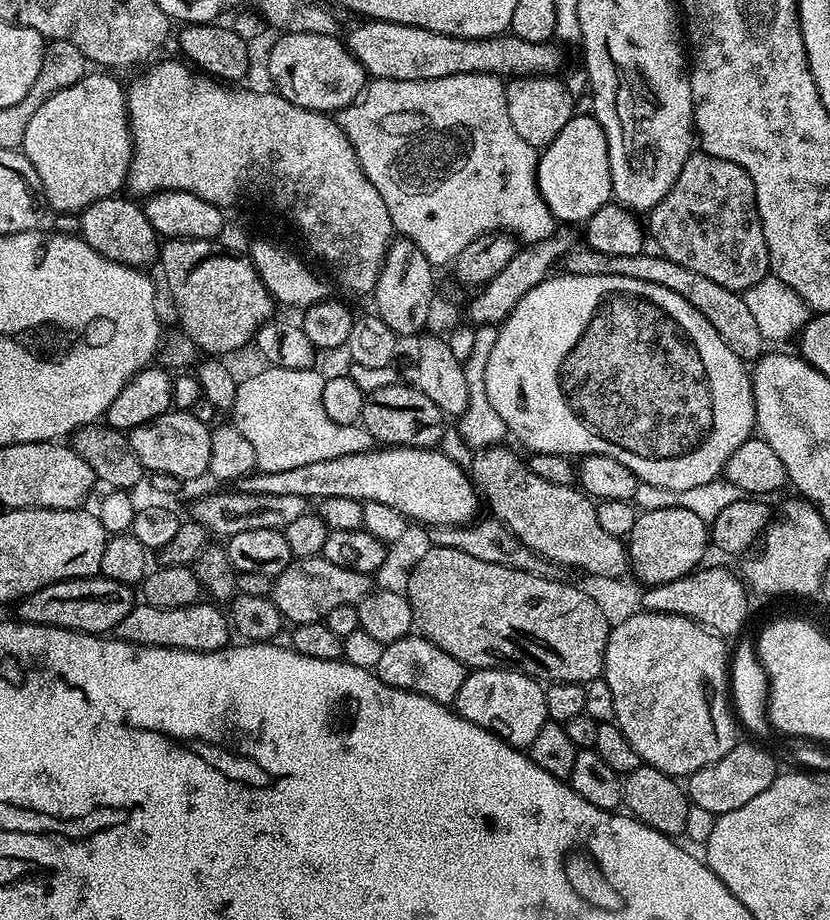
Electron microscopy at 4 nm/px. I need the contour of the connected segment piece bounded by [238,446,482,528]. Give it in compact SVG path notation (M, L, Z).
M380 446L377 452L361 450L358 454L348 454L342 458L332 458L326 462L310 462L307 466L294 466L294 470L282 472L260 472L239 481L241 492L250 494L294 494L294 498L319 502L330 498L354 498L361 502L373 500L394 506L409 521L421 520L427 526L455 528L457 524L470 524L477 519L476 511L482 508L482 500L472 483L472 477L461 465L458 465L445 452L430 448L394 448Z

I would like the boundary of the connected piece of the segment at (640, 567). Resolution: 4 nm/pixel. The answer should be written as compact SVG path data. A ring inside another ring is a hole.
M667 508L640 512L634 530L626 538L626 547L631 575L636 575L641 585L674 582L705 563L704 555L710 552L710 528L705 517L694 514L694 510Z

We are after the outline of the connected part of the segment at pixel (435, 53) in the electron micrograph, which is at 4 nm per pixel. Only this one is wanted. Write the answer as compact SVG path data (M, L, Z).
M361 19L348 32L346 45L352 57L369 77L378 80L429 80L450 78L454 74L486 74L501 78L518 76L556 76L564 56L555 43L522 42L511 34L489 40L467 40L450 34L438 34L409 24L391 24L385 20Z

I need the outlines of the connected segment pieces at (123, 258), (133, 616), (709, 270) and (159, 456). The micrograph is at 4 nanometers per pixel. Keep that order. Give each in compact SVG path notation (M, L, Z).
M123 195L107 196L84 209L79 217L79 235L98 254L130 268L147 269L158 260L158 237L154 226L146 218L143 207L135 199L123 200Z
M140 602L118 622L114 629L117 640L125 640L131 644L142 646L158 646L159 648L177 648L187 652L217 652L229 647L228 632L230 636L230 620L223 607L215 603L197 602L181 608L159 608Z
M703 150L693 151L686 158L682 174L678 174L674 186L670 186L666 198L651 208L649 216L652 216L647 224L651 239L652 236L656 239L660 247L657 249L664 257L670 262L678 262L678 266L686 266L686 270L694 270L694 274L710 278L710 282L718 282L718 286L726 286L726 290L743 294L769 275L766 238L756 209L754 182L750 182L750 174L734 162L710 156Z
M190 410L164 412L157 420L131 429L127 437L130 446L134 446L134 454L138 454L138 462L142 462L149 473L170 474L181 482L188 482L208 472L212 433L209 425L198 422L198 418Z

